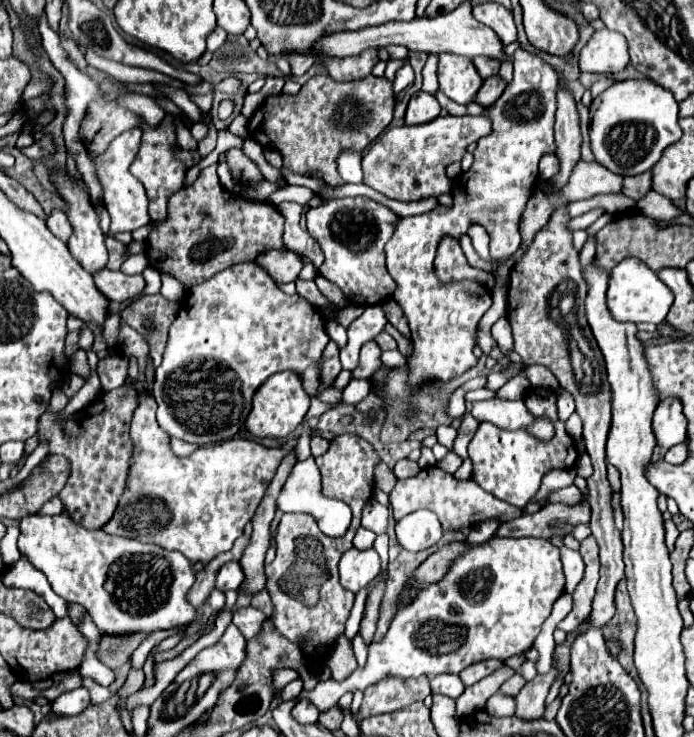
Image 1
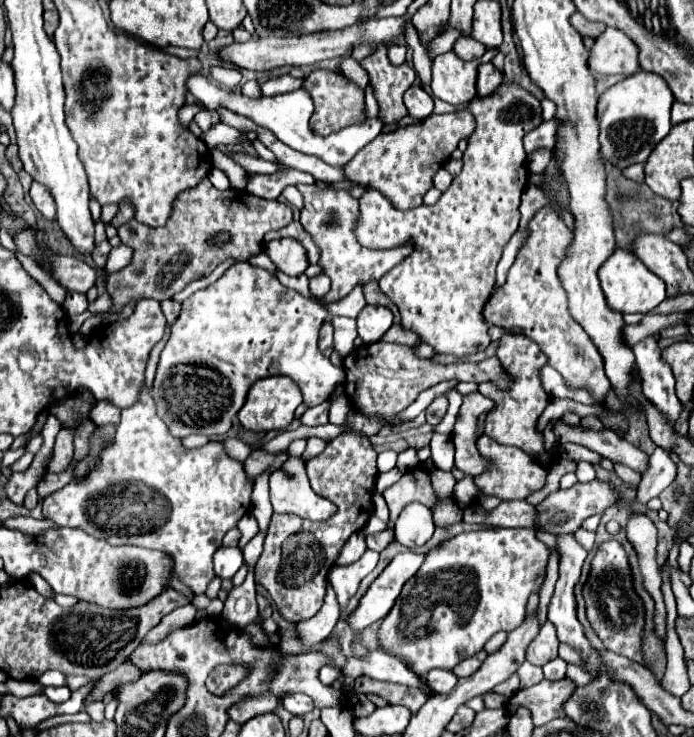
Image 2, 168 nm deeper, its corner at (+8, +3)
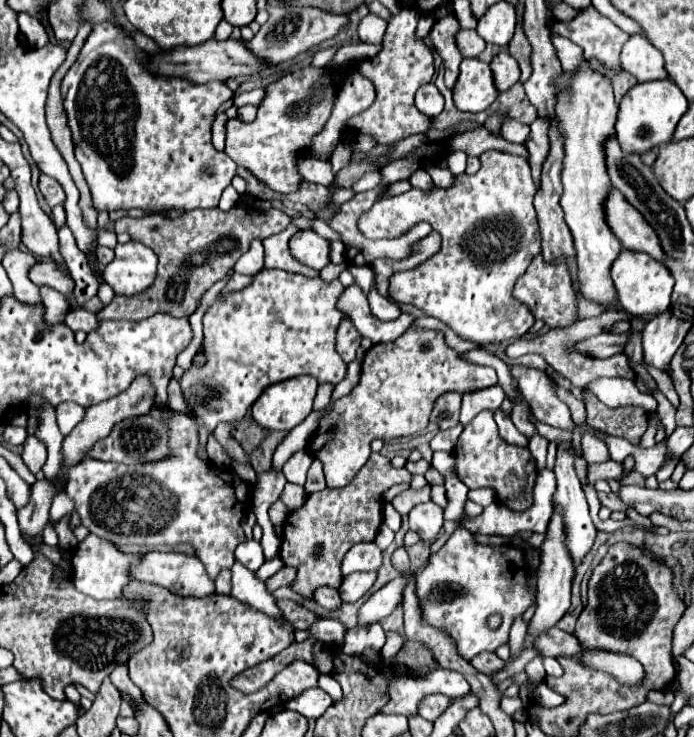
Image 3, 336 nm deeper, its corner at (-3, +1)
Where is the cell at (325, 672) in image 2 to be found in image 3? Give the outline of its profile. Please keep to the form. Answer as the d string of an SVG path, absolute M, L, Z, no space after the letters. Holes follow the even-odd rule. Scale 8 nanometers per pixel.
M314 687L314 689L308 689L302 695L290 699L286 703L286 709L292 709L308 719L318 719L330 705L332 705L330 695L326 691L322 691L320 687Z

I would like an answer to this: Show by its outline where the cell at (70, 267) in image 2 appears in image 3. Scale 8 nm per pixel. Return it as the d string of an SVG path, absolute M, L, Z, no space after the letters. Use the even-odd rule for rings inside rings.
M38 261L36 267L32 267L28 277L36 285L48 285L62 295L68 295L74 287L74 279L70 277L68 267L64 263L56 263L56 261Z

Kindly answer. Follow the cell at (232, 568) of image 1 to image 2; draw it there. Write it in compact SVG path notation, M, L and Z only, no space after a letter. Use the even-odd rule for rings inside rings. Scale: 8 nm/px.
M219 547L215 553L215 575L231 579L243 565L243 551L239 547Z

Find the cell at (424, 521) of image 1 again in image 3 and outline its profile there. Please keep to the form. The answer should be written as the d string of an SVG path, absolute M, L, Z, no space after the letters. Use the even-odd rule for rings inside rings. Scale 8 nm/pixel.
M432 501L416 505L410 511L410 529L416 531L426 543L434 541L442 529L442 509Z

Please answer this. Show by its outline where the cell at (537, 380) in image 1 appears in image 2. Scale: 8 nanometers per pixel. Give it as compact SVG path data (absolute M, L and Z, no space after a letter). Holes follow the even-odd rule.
M377 341L353 349L353 353L349 353L349 357L343 359L343 367L345 367L345 395L355 407L355 411L361 411L363 415L381 415L385 419L385 425L401 425L403 419L399 419L397 415L405 411L421 391L441 381L457 379L457 381L473 381L477 385L485 381L493 381L501 389L511 385L511 377L501 369L497 357L489 357L479 363L461 361L461 363L441 365L431 359L419 357L413 347L385 343L385 341Z

